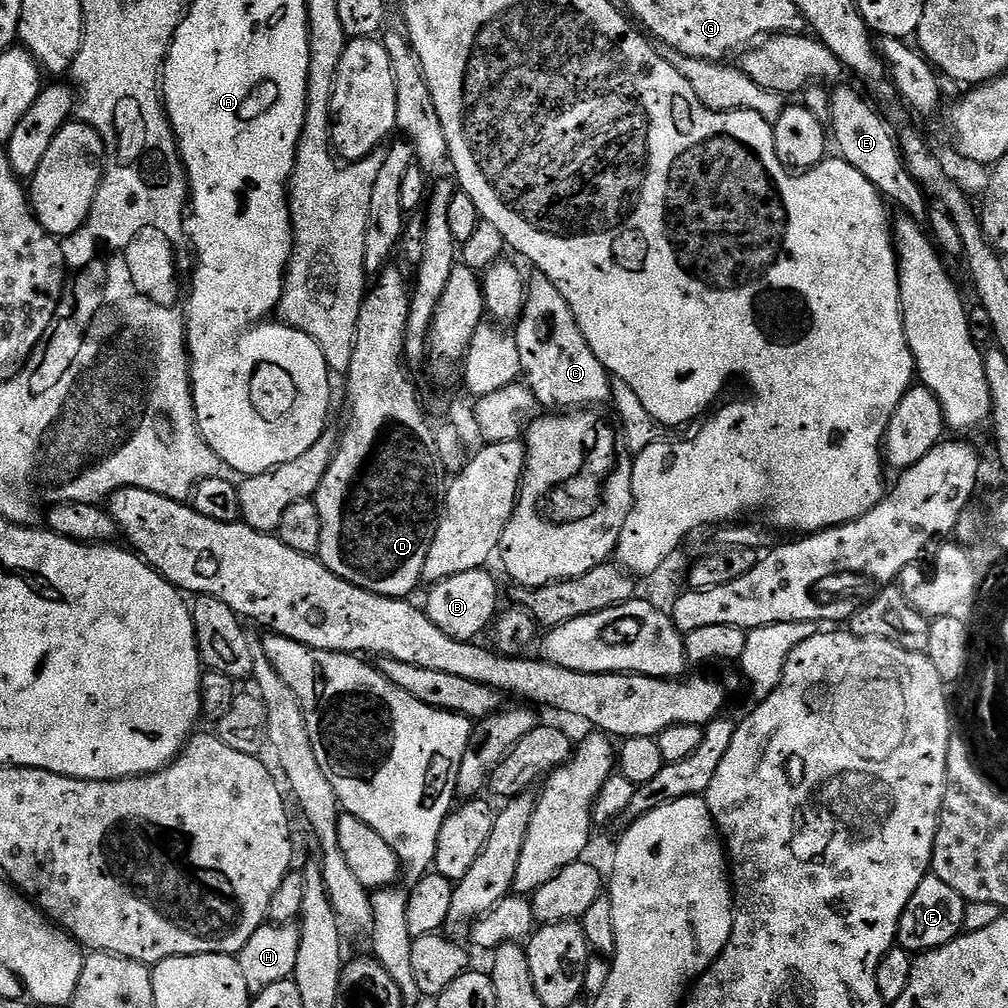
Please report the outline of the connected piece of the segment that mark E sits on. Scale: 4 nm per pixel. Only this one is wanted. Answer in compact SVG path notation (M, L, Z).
M840 88L831 93L832 116L830 136L839 159L845 160L866 182L870 182L879 190L885 201L900 207L899 211L914 222L927 225L930 211L930 200L923 188L910 174L904 165L904 157L900 155L900 146L894 135L894 128L887 124L862 97L848 88Z

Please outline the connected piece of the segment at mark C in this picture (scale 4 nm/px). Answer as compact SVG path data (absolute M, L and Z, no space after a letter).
M533 271L531 275L526 280L524 309L520 319L515 321L514 335L520 370L528 389L536 395L537 405L544 410L607 405L612 400L613 377L609 376L602 362L598 362L594 350L590 350L566 298L558 294L558 286L554 286L546 274Z

